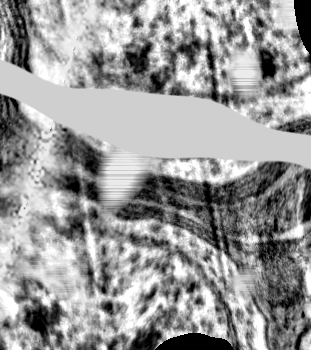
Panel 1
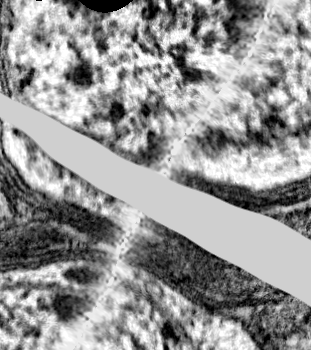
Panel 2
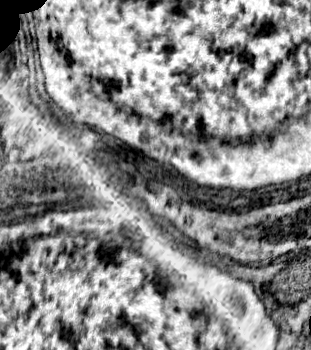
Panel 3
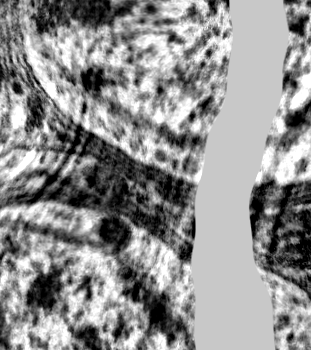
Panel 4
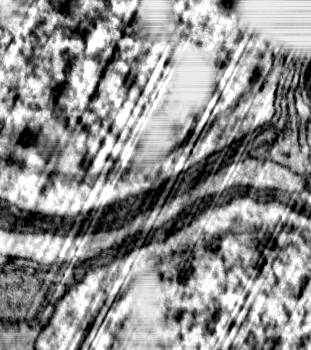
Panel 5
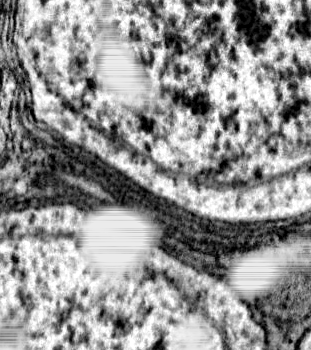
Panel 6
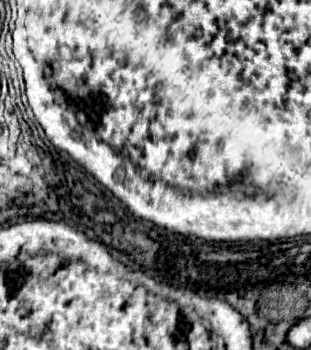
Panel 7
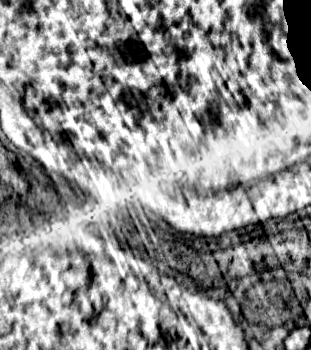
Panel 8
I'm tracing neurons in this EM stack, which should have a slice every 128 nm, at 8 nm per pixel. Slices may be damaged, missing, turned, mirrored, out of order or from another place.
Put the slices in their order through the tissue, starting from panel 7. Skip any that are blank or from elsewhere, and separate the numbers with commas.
7, 8, 6, 5, 1, 2, 3, 4

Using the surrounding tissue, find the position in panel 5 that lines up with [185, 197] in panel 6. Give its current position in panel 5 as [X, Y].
[125, 197]

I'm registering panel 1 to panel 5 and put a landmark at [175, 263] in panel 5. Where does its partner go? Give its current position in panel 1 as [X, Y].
[121, 248]

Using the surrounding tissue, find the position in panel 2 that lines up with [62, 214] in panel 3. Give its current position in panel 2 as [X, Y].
[22, 271]

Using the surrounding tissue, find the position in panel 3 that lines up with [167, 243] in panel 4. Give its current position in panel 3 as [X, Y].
[182, 243]

